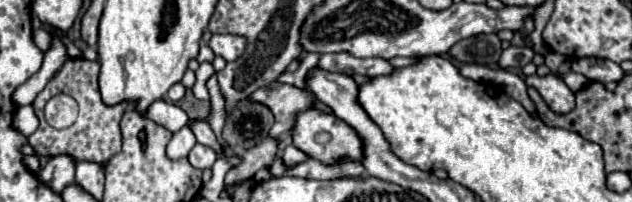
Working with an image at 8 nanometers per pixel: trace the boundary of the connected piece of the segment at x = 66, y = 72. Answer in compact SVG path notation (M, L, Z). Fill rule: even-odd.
M68 59L64 67L58 71L56 77L48 81L48 85L38 93L34 99L34 111L40 119L40 127L28 137L28 143L34 147L36 155L42 157L54 157L60 153L72 155L76 161L96 161L96 163L106 163L112 155L116 155L122 149L122 135L120 135L120 117L124 111L128 111L130 105L122 101L122 105L106 105L102 101L102 95L98 93L98 73L100 73L100 63L88 61L88 59ZM66 93L76 99L80 113L78 119L72 127L68 129L54 129L44 121L44 105L50 97Z

